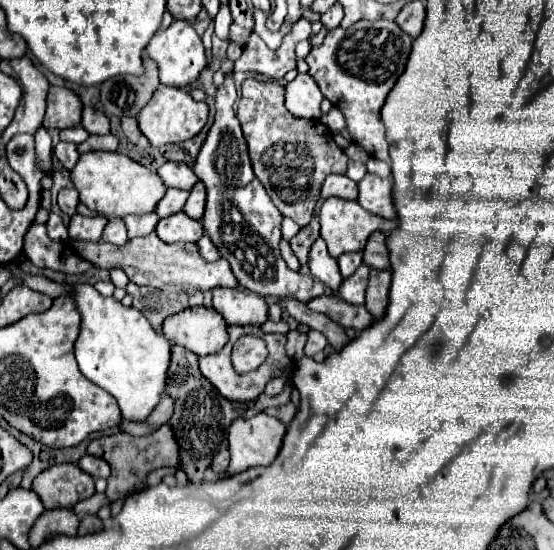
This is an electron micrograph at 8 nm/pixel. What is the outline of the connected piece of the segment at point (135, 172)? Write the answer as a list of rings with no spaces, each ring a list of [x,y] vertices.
[[[120,152],[82,154],[72,170],[72,182],[80,194],[80,202],[84,202],[98,214],[104,214],[106,218],[124,218],[128,214],[154,212],[156,204],[166,194],[166,186],[156,172]]]

